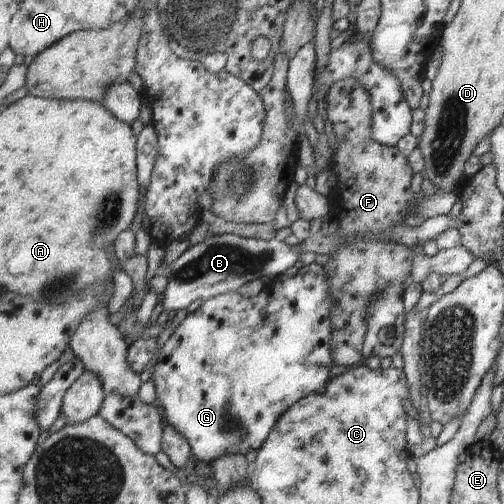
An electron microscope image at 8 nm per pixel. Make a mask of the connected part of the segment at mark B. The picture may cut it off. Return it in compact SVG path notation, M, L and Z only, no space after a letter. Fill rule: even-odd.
M319 232L315 236L301 241L298 246L290 246L284 241L271 239L250 239L225 233L213 235L199 244L188 247L166 270L167 286L164 293L158 295L158 303L162 304L163 310L169 313L171 310L184 310L196 302L206 301L215 296L237 291L243 284L268 277L281 276L296 264L298 256L302 252L314 252L314 254L330 254L340 248L344 238L336 236L332 232L329 236L322 236Z

